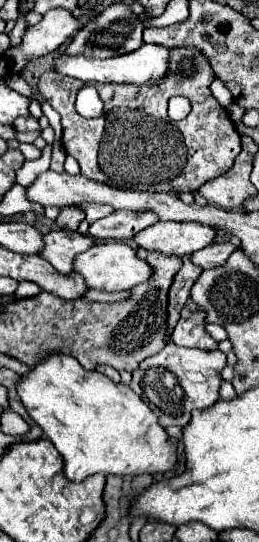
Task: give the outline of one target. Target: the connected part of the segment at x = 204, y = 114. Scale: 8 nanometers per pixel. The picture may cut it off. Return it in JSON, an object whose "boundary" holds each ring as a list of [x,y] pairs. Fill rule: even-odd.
{"boundary":[[[171,47],[169,49],[169,65],[173,63],[173,57],[191,57],[193,63],[199,67],[193,77],[181,77],[171,73],[159,83],[147,83],[147,85],[131,85],[131,83],[91,83],[101,101],[103,101],[103,115],[97,119],[83,119],[75,111],[75,95],[83,87],[79,79],[67,79],[55,73],[43,73],[37,87],[39,93],[49,99],[51,107],[61,115],[63,125],[63,137],[61,145],[67,155],[75,157],[81,175],[87,179],[95,179],[101,183],[111,183],[111,187],[129,187],[137,191],[167,191],[173,195],[179,195],[183,191],[195,191],[203,183],[223,175],[235,161],[235,157],[241,151],[241,137],[229,119],[227,109],[223,109],[217,99],[211,95],[209,85],[215,79],[215,73],[211,71],[209,59],[197,49],[197,47]],[[173,95],[183,95],[191,101],[193,109],[183,121],[171,121],[167,117],[167,101]]]}

